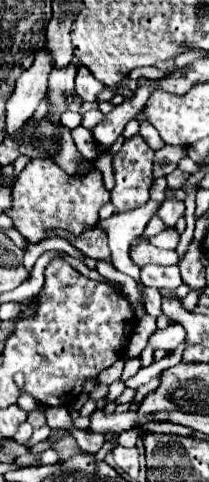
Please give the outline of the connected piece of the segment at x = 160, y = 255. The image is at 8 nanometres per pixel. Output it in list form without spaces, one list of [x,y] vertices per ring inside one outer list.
[[[144,238],[142,244],[138,244],[132,252],[130,252],[132,260],[138,266],[146,266],[146,264],[178,264],[178,254],[174,250],[162,250],[162,248],[154,248],[148,244],[148,240]]]

